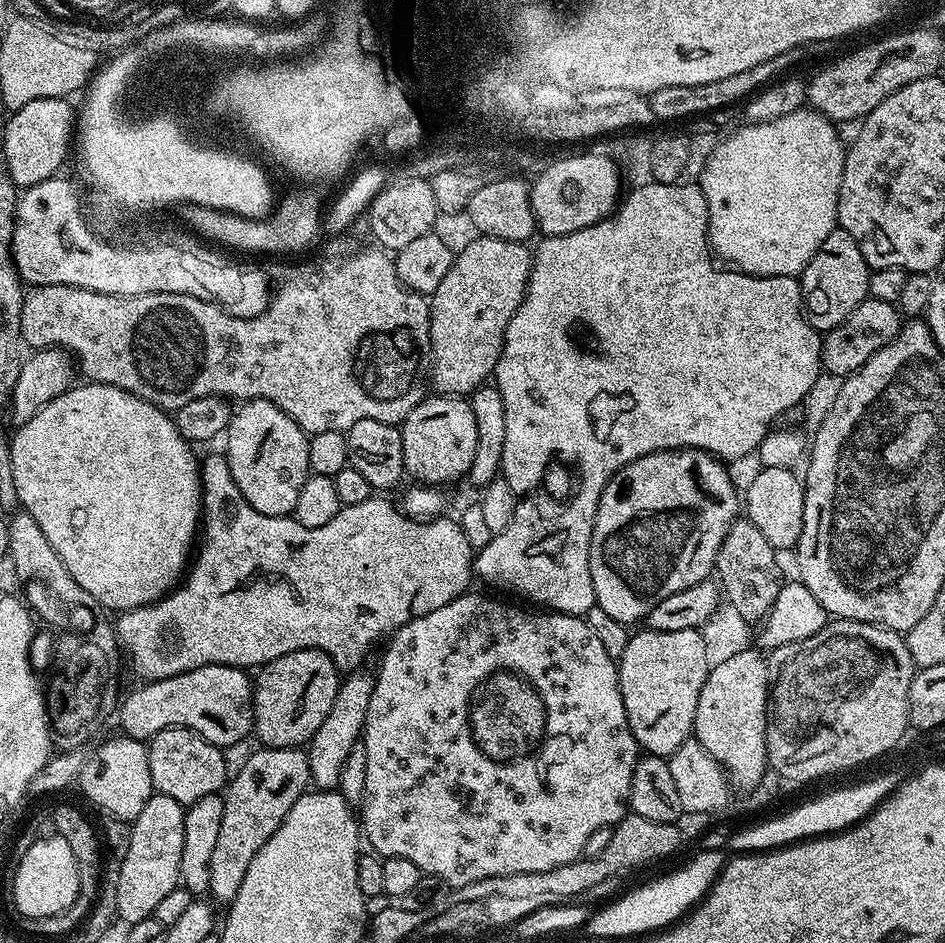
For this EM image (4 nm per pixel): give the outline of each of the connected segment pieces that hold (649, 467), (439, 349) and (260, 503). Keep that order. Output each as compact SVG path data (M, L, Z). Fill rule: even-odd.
M667 448L665 452L646 454L634 462L630 462L610 478L610 482L602 490L598 502L598 514L594 518L594 530L590 542L590 578L594 582L594 594L596 595L596 607L606 610L610 618L617 620L619 624L632 626L635 620L643 621L662 602L662 598L670 598L670 594L678 594L698 582L709 579L716 567L716 555L722 546L722 538L726 538L726 530L738 519L739 510L742 508L742 500L736 497L736 488L732 485L732 476L727 472L725 461L703 452L701 448Z
M482 235L475 239L455 253L446 278L430 297L430 384L445 396L467 397L495 373L504 331L526 294L532 273L534 252L527 243Z
M245 400L233 411L228 424L228 465L242 498L258 510L258 514L267 516L287 516L295 513L298 493L308 481L309 433L304 432L274 402L269 400Z

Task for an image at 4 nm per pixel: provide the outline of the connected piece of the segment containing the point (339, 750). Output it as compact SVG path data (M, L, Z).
M356 670L345 675L340 682L338 698L334 698L334 706L330 714L326 714L326 722L318 726L318 734L306 745L308 754L308 775L311 783L320 790L332 790L339 785L342 766L346 766L346 758L350 758L350 750L358 746L364 731L364 715L370 702L370 694L374 694L376 677L370 671Z

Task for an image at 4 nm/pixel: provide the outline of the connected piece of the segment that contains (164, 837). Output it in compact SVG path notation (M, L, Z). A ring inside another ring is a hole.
M153 794L153 796L146 802L146 806L142 806L142 814L138 814L138 818L131 821L132 833L130 834L130 846L126 850L123 860L119 861L118 868L120 868L120 873L115 873L114 876L114 879L117 882L117 914L121 921L125 920L125 925L131 926L149 919L149 917L155 913L158 902L162 902L162 898L166 898L166 894L170 894L170 890L174 890L180 884L180 867L182 866L182 834L184 833L185 811L185 805L174 802L174 798Z

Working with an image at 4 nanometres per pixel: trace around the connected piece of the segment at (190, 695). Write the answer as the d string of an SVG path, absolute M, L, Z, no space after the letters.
M225 664L202 666L170 678L141 683L136 686L140 688L119 701L119 731L135 740L147 742L154 734L167 728L189 728L206 738L206 742L226 749L234 743L247 741L253 731L253 683L253 677L245 669Z

